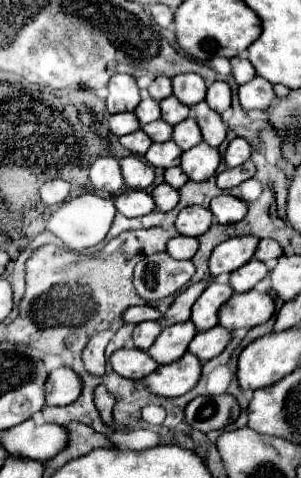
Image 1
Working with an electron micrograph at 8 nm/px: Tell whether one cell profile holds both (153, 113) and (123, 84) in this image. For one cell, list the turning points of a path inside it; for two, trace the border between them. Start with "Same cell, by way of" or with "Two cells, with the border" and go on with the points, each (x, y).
Two cells, with the border (134, 112), (138, 108), (138, 105), (140, 104), (143, 95)

